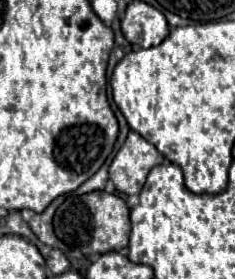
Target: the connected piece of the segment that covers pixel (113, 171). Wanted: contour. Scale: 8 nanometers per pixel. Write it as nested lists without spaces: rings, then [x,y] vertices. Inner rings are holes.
[[[129,132],[125,144],[109,166],[109,180],[123,194],[139,194],[151,168],[159,166],[163,156],[137,132]]]

